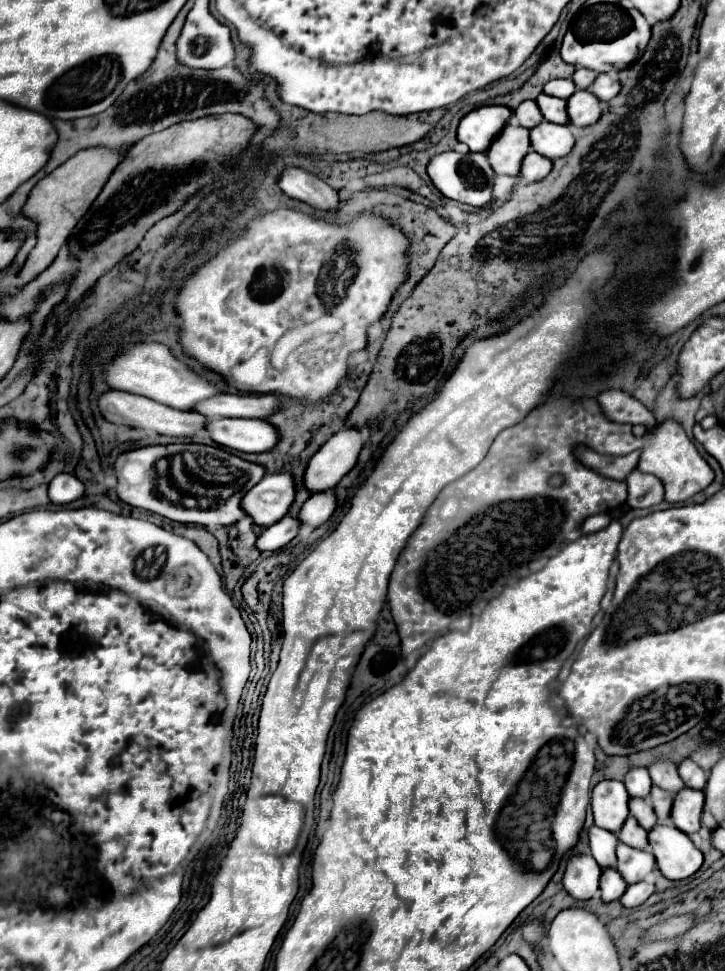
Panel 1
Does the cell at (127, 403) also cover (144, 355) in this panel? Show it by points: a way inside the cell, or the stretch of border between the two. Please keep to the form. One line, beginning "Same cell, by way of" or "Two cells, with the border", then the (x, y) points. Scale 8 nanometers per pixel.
Two cells, with the border (110, 389), (125, 391), (136, 395), (143, 395), (145, 398), (152, 399), (153, 402), (162, 403), (162, 405), (173, 407), (177, 410), (195, 410)

